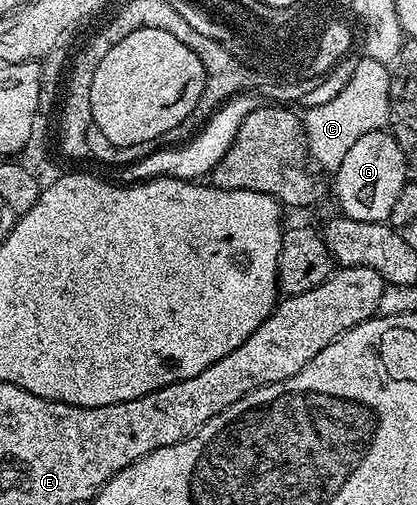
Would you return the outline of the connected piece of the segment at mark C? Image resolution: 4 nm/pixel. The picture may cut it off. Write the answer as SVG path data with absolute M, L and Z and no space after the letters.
M367 56L356 59L350 79L343 84L337 96L325 103L311 105L303 114L305 145L310 159L313 158L328 172L335 172L343 164L343 156L367 132L385 130L389 125L389 74L390 67Z

